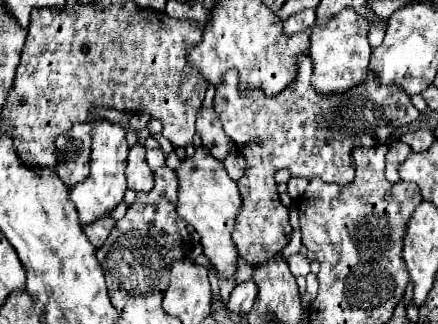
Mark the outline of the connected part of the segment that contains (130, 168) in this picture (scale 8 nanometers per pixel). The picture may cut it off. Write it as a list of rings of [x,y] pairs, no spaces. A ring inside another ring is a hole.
[[[144,145],[130,147],[128,165],[126,165],[126,181],[128,181],[128,189],[132,191],[148,193],[152,189],[154,173],[152,169],[148,169],[148,163],[144,157]]]

